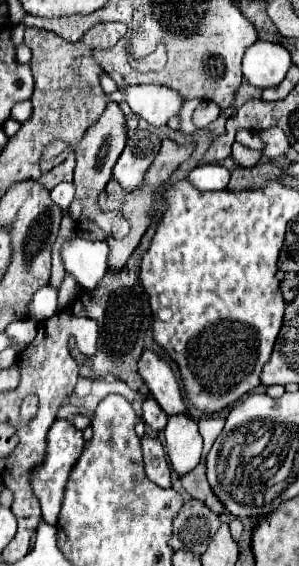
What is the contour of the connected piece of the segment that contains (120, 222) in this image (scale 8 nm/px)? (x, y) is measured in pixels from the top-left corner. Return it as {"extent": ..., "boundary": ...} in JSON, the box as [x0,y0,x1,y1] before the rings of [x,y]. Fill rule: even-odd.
{"extent":[69,102,129,239],"boundary":[[[111,102],[107,106],[107,110],[101,114],[99,122],[93,124],[85,132],[83,140],[75,146],[75,160],[77,160],[77,164],[75,164],[75,186],[77,186],[77,192],[75,192],[75,200],[69,206],[69,216],[77,224],[91,220],[91,222],[98,224],[108,235],[116,239],[122,239],[129,233],[129,223],[116,211],[103,212],[97,204],[97,196],[101,194],[101,190],[111,180],[113,166],[115,166],[117,158],[121,156],[121,150],[125,148],[125,140],[127,140],[125,116],[123,116],[121,108],[115,102]]]}

